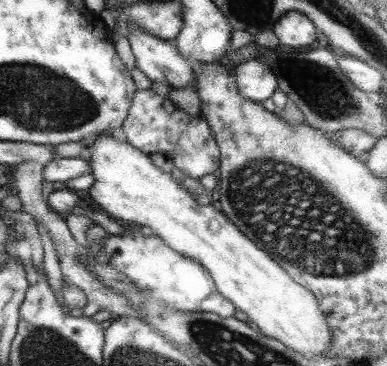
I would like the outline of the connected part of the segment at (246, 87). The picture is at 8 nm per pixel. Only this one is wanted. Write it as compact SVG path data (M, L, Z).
M255 58L234 68L234 82L237 93L255 103L267 100L277 89L276 77L263 62L257 62Z

